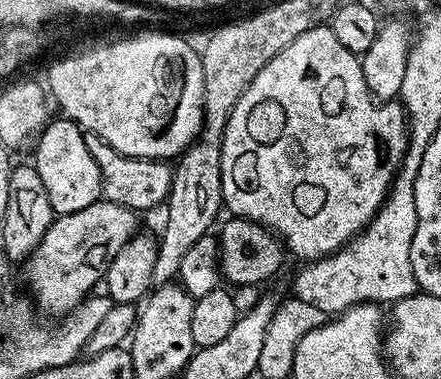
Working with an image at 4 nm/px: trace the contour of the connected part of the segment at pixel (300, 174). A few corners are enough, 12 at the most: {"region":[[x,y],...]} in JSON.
{"region":[[319,24],[232,108],[223,208],[304,263],[380,210],[399,100]]}

